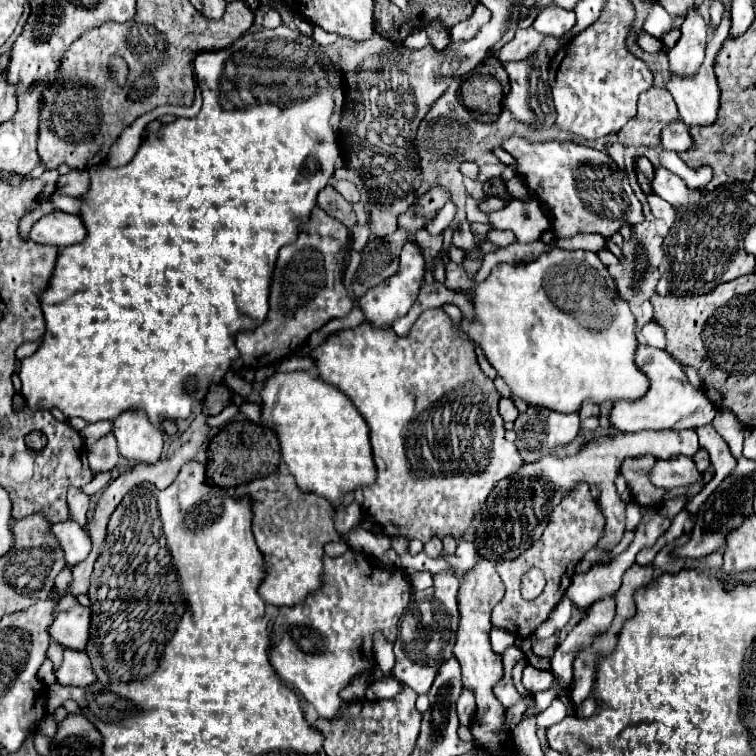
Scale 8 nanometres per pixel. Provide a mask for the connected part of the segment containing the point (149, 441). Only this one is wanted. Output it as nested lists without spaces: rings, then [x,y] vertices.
[[[126,410],[118,418],[114,418],[114,436],[118,442],[120,454],[130,460],[130,462],[144,462],[144,464],[154,464],[160,460],[162,452],[162,432],[158,426],[154,426],[144,410]]]

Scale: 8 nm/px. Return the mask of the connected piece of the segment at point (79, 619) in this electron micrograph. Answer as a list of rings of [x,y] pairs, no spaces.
[[[74,604],[66,612],[58,612],[50,624],[50,638],[64,648],[84,650],[88,642],[90,608]]]

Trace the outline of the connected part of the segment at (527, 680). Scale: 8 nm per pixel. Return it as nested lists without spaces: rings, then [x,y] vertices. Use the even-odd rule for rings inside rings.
[[[526,666],[524,672],[522,672],[522,684],[526,690],[530,690],[532,694],[534,692],[540,692],[540,690],[546,690],[550,684],[554,682],[552,678],[552,672],[544,672],[544,670],[538,670],[534,666]]]

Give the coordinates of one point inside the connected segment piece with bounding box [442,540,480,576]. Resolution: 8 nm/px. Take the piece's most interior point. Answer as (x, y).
(465, 555)

